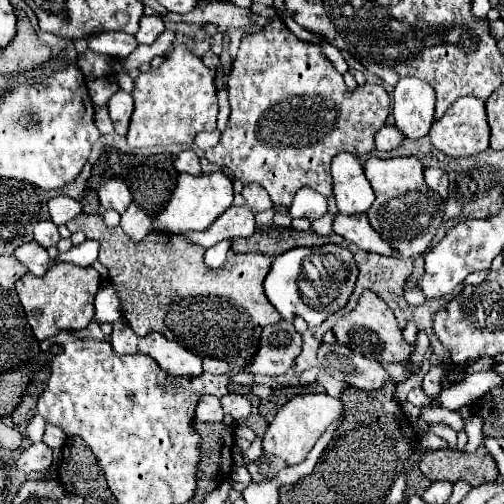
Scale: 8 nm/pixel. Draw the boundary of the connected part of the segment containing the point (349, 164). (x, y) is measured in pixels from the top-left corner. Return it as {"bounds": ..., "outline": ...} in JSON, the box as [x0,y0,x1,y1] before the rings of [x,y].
{"bounds":[332,153,374,215],"outline":[[[338,153],[332,159],[332,179],[334,179],[334,199],[336,207],[344,215],[366,213],[374,203],[374,191],[368,183],[362,163],[352,153]]]}

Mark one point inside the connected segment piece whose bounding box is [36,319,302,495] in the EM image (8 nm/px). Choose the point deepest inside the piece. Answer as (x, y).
(136, 419)

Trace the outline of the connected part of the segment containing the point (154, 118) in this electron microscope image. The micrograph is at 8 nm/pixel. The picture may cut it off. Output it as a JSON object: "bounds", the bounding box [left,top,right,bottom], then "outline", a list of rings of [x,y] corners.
{"bounds":[126,45,218,147],"outline":[[[176,45],[164,65],[140,73],[134,83],[134,113],[130,119],[130,131],[126,135],[130,147],[148,147],[148,145],[172,145],[186,143],[190,145],[200,131],[216,129],[218,101],[214,87],[216,73],[208,69],[200,57],[194,55],[186,45]]]}

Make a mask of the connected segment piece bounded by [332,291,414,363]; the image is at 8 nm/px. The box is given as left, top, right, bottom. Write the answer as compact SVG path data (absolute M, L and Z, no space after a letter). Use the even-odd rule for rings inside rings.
M364 291L356 307L348 315L338 319L332 331L340 345L352 347L352 351L358 351L358 355L364 355L366 359L372 359L372 361L398 361L398 363L406 361L408 363L410 351L414 349L412 345L404 341L392 309L372 291Z

